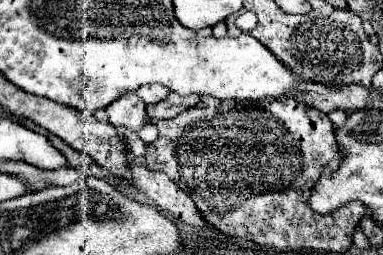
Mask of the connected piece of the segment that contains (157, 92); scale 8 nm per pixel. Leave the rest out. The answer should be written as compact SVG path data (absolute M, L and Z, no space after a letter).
M152 83L152 85L146 85L146 87L140 87L138 91L138 97L146 103L146 105L152 105L152 103L158 103L162 99L166 99L166 95L170 93L168 87L162 87L158 83Z

